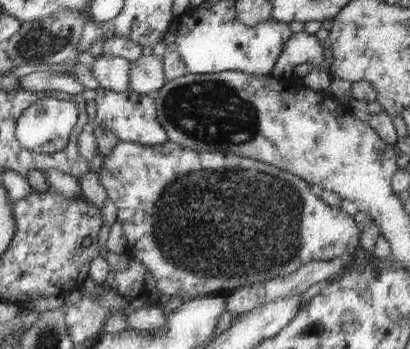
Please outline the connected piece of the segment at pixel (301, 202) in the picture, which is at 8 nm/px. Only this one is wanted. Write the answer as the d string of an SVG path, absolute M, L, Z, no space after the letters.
M170 141L157 146L119 142L109 155L99 160L97 165L99 179L106 188L108 198L117 207L117 220L122 223L126 238L126 252L144 263L145 269L157 282L158 289L168 296L169 299L172 296L173 298L177 296L177 298L185 301L186 299L203 295L231 294L239 287L273 280L277 276L288 276L291 272L298 270L302 264L313 260L328 261L332 258L347 256L360 246L359 229L357 229L353 216L343 212L341 207L329 206L327 202L324 202L317 194L311 191L310 184L305 182L305 180L251 158L231 156L231 154L221 154L221 152L202 151L199 153Z

